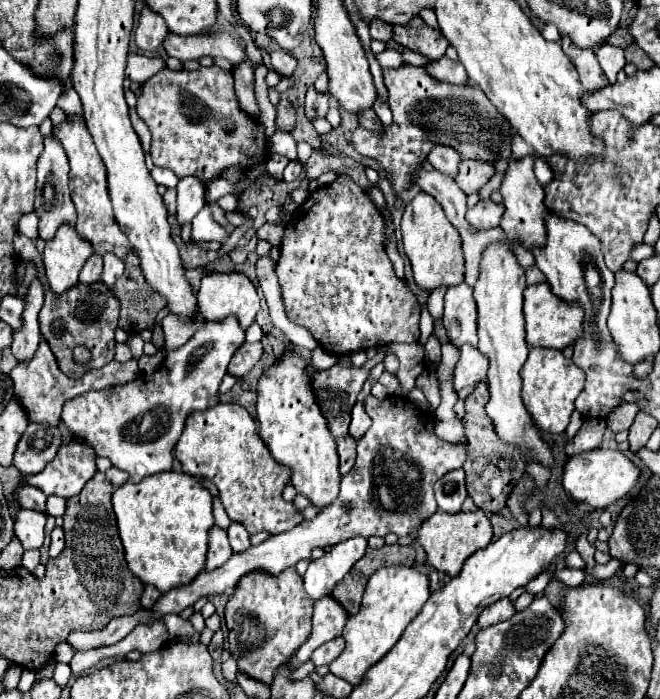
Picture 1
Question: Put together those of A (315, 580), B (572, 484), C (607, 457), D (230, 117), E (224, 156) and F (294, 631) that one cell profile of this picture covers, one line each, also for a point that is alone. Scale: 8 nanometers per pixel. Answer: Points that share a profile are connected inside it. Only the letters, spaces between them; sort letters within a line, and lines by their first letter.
A
B C
D E
F

